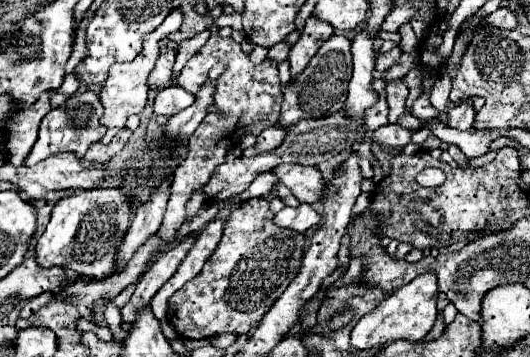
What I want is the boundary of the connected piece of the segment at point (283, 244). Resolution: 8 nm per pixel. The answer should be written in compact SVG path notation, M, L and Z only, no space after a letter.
M256 197L240 203L204 269L170 297L170 325L184 339L208 339L218 333L248 335L300 271L304 245L302 233L274 223L268 199Z

